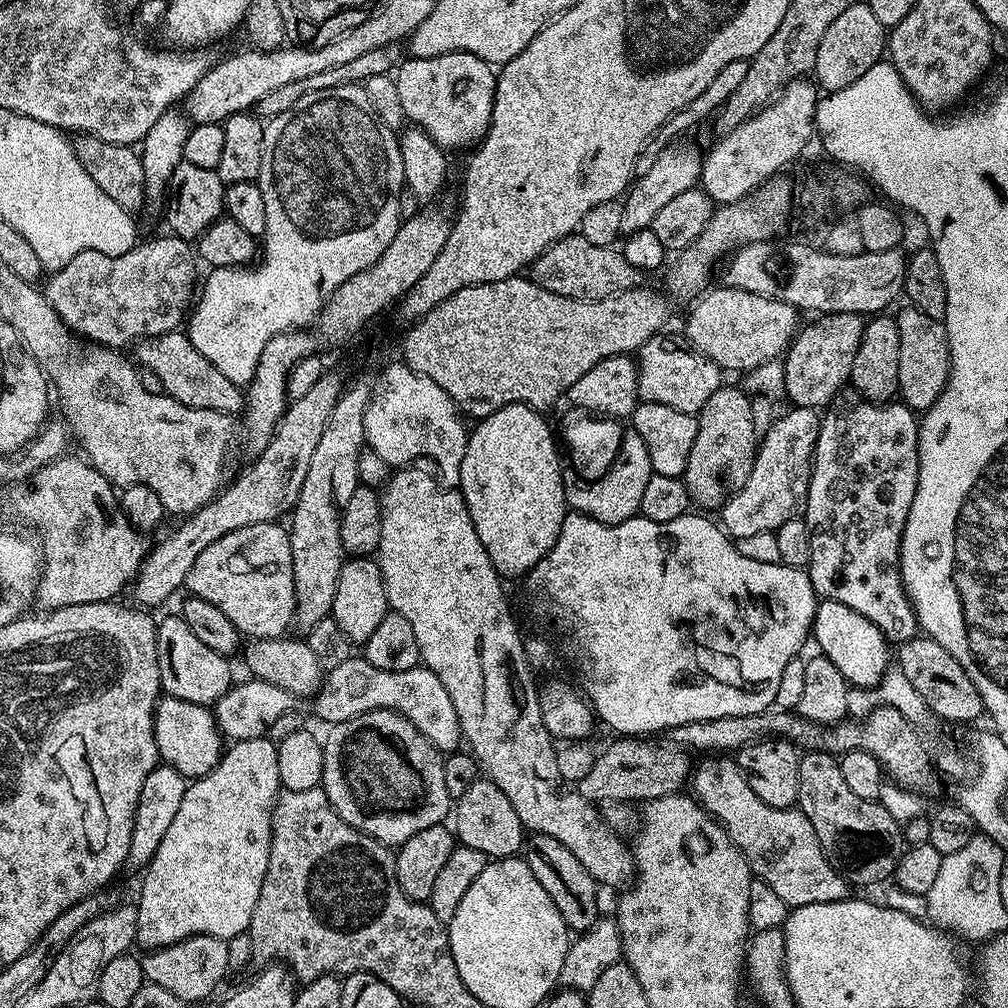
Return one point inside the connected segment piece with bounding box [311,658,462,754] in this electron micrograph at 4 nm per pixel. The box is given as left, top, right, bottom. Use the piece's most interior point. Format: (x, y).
(354, 688)

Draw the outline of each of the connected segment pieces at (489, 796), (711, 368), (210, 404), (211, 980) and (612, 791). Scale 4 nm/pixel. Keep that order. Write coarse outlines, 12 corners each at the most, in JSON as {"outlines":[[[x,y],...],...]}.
{"outlines":[[[481,778],[454,804],[454,835],[507,860],[526,829],[510,798]],[[683,339],[638,350],[640,400],[698,414],[722,369]],[[183,331],[135,345],[135,359],[182,406],[229,414],[241,385]],[[191,936],[151,949],[147,983],[185,1002],[229,975],[228,942]],[[616,738],[578,782],[597,806],[679,793],[689,753]]]}

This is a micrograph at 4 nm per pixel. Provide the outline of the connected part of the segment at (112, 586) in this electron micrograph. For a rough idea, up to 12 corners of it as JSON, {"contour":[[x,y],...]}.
{"contour":[[65,454],[7,489],[36,528],[41,609],[117,599],[150,551]]}

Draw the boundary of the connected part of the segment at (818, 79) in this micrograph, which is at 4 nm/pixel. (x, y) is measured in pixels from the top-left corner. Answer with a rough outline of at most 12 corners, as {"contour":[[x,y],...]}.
{"contour":[[866,2],[834,19],[818,47],[825,93],[858,82],[886,52]]}

